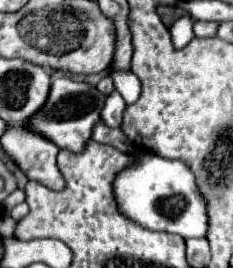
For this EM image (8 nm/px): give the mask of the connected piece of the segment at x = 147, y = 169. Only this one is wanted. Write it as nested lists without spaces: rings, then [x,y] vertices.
[[[133,151],[136,165],[120,171],[113,182],[114,197],[120,213],[150,231],[180,235],[182,239],[206,237],[206,203],[200,197],[194,175],[186,163],[164,159],[156,153]]]

